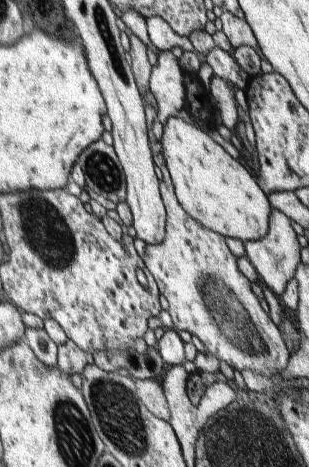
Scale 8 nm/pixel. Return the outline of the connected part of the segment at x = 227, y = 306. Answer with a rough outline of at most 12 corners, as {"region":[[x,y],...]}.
{"region":[[165,157],[165,241],[146,268],[173,330],[233,370],[291,358],[226,237],[181,207]]}

